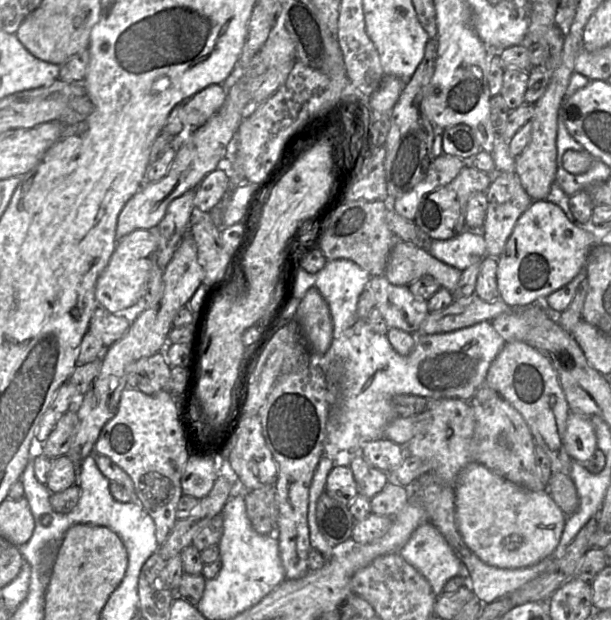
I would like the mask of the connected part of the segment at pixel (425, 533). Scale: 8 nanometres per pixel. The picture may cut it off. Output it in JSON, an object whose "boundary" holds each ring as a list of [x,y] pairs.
{"boundary":[[[430,522],[416,528],[399,554],[425,577],[437,597],[446,582],[458,576],[461,560]]]}

